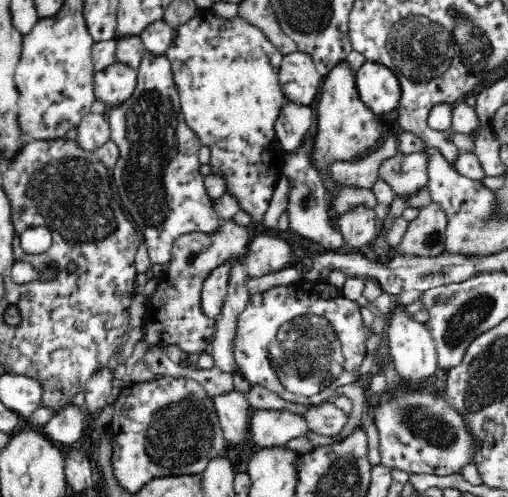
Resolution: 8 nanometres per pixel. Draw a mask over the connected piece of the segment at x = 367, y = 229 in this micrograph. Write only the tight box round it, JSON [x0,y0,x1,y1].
[331,203,380,249]

